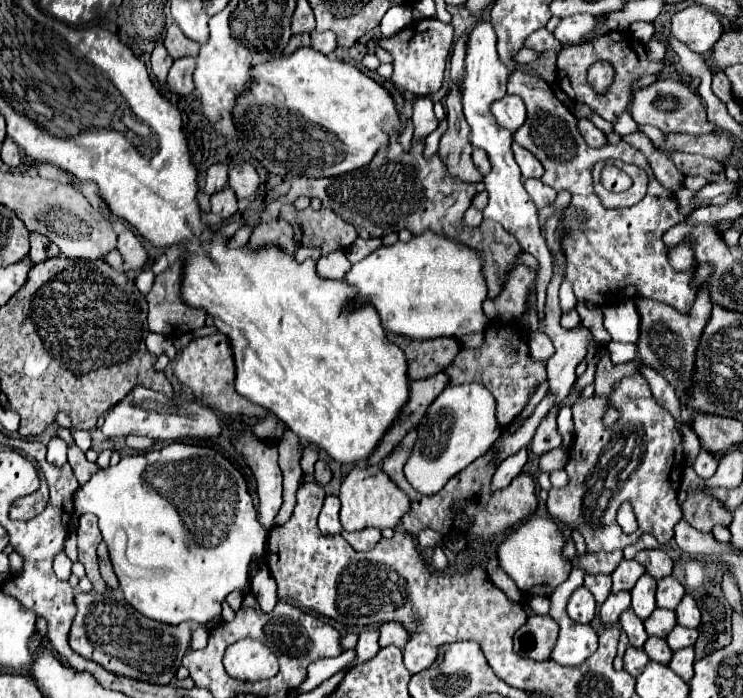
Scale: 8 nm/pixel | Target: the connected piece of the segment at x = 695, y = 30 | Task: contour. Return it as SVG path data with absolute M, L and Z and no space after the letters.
M687 6L671 18L671 34L697 54L705 54L723 34L721 20L703 6Z

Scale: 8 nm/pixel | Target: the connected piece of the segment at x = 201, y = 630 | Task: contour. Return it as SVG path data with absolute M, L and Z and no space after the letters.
M198 625L192 633L190 648L191 650L202 649L207 645L209 631L203 626Z

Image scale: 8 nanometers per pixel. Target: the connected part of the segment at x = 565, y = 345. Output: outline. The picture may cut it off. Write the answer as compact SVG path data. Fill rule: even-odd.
M553 258L553 276L547 286L547 304L545 304L545 324L543 324L543 332L551 338L551 342L553 342L553 346L555 346L555 354L547 360L547 380L549 380L549 392L555 392L555 396L557 396L557 402L555 402L555 406L569 394L569 390L571 390L571 386L573 386L573 382L575 382L575 366L585 358L585 354L587 354L587 348L595 342L593 340L593 336L591 336L591 330L587 328L587 326L583 326L583 324L579 324L577 328L573 328L573 330L565 330L563 326L560 324L560 319L562 316L562 311L559 305L559 287L561 285L563 279L563 271L559 266L557 266L557 262L555 258Z

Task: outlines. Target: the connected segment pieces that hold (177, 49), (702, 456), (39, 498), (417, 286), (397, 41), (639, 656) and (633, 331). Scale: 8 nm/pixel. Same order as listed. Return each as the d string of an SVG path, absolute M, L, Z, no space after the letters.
M171 24L165 36L165 48L171 58L185 58L185 56L197 56L199 54L199 44L189 40L177 24Z
M701 450L699 452L699 456L697 456L697 460L693 462L693 470L697 472L697 476L699 478L703 478L703 480L709 480L713 474L715 474L715 470L717 470L717 460L707 452L707 450Z
M41 476L40 479L41 488L39 488L37 492L27 494L27 496L23 496L13 503L11 510L9 510L11 518L15 518L15 520L21 520L21 518L33 518L33 516L37 516L37 514L43 512L47 500L49 500L49 489L47 482L45 482L45 478Z
M425 232L421 236L413 236L409 242L381 246L361 262L353 264L351 270L345 274L345 282L357 288L357 298L349 306L355 308L361 300L367 298L377 310L381 326L387 332L399 336L409 336L413 340L429 340L439 336L459 338L471 332L485 332L491 324L481 310L481 304L487 298L487 286L481 274L481 258L475 254L475 250L465 248L461 242L447 236Z
M423 18L411 22L395 38L381 38L379 44L393 56L393 76L391 80L401 88L415 92L419 96L433 94L441 88L447 56L453 44L453 26L441 22L439 18Z
M629 646L627 652L625 652L625 656L623 656L623 668L631 676L639 676L643 672L643 668L645 668L647 662L649 662L649 658L645 656L645 652L639 650L639 648L633 648L633 646Z
M631 300L617 302L603 308L603 322L607 332L617 342L637 342L639 340L639 312Z

